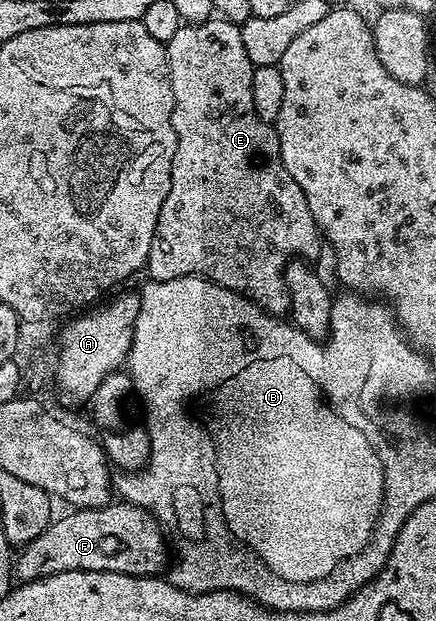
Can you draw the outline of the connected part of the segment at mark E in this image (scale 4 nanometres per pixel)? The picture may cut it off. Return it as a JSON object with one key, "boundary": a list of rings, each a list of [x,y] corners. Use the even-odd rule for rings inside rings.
{"boundary":[[[210,17],[202,23],[185,23],[175,37],[167,44],[167,65],[171,77],[171,93],[173,94],[173,128],[177,134],[177,148],[171,165],[171,189],[167,193],[167,201],[163,201],[163,209],[159,209],[159,221],[155,225],[155,233],[149,250],[147,272],[150,280],[165,284],[172,279],[186,277],[204,277],[214,283],[222,283],[232,291],[248,292],[248,287],[257,287],[261,279],[282,278],[287,260],[294,254],[293,247],[301,247],[304,243],[313,243],[319,239],[317,222],[311,217],[311,209],[307,209],[307,197],[303,197],[303,189],[295,185],[295,177],[287,173],[279,153],[279,137],[274,124],[265,123],[255,113],[255,101],[251,101],[251,77],[254,65],[247,57],[247,49],[243,49],[243,37],[240,26],[229,19]]]}

